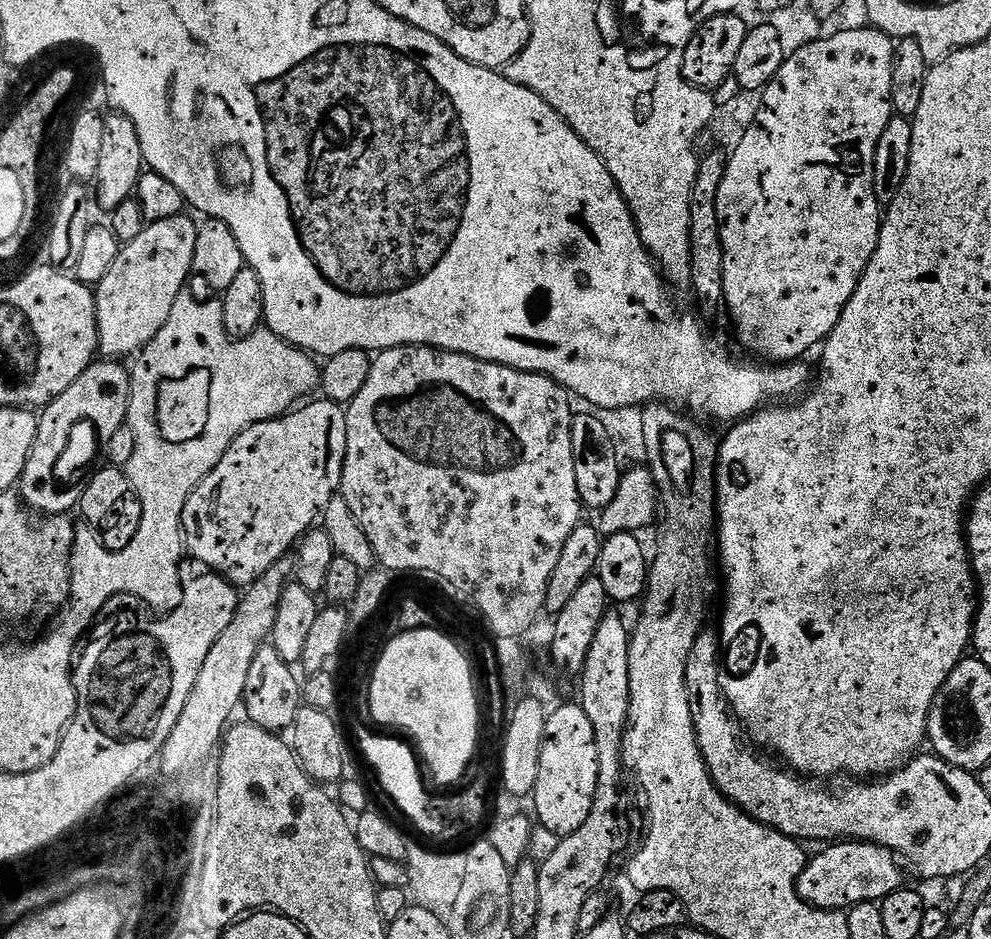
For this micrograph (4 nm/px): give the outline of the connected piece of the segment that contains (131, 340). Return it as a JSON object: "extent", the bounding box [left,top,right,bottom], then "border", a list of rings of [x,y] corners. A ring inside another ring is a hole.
{"extent":[94,214,197,358],"border":[[[181,214],[148,224],[134,242],[121,247],[118,258],[114,258],[114,266],[110,266],[106,278],[94,288],[99,351],[105,357],[125,358],[139,353],[152,341],[154,334],[166,326],[174,302],[185,291],[187,284],[184,283],[193,275],[197,227],[197,221],[192,221],[188,214]]]}

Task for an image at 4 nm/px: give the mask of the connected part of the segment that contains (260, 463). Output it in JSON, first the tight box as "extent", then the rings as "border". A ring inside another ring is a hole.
{"extent":[180,398,348,586],"border":[[[327,398],[319,399],[300,406],[305,408],[289,410],[274,420],[251,424],[246,431],[240,432],[226,454],[222,454],[218,466],[202,478],[186,502],[180,526],[187,555],[189,552],[198,563],[205,564],[205,569],[224,577],[233,586],[254,583],[270,570],[270,566],[285,559],[315,525],[312,523],[323,517],[324,508],[340,491],[346,462],[348,413],[345,405],[335,404]]]}

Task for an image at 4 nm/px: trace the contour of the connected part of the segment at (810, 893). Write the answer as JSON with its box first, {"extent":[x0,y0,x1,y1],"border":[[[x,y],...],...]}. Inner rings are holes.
{"extent":[796,840,905,910],"border":[[[854,840],[836,842],[825,848],[828,848],[825,852],[818,853],[813,860],[811,857],[805,863],[796,883],[798,894],[807,904],[816,908],[844,910],[854,904],[871,904],[885,900],[890,894],[905,887],[905,869],[901,861],[895,852],[880,844]]]}

